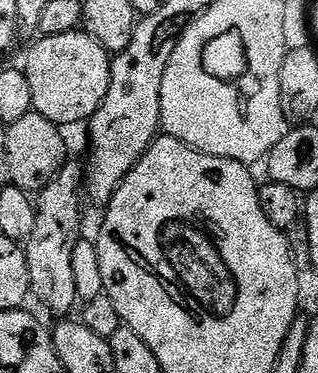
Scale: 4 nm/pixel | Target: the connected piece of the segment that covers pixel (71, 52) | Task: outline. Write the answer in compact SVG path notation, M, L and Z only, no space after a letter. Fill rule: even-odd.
M83 30L37 39L28 52L28 81L34 111L50 122L67 126L91 121L112 81L110 54Z

